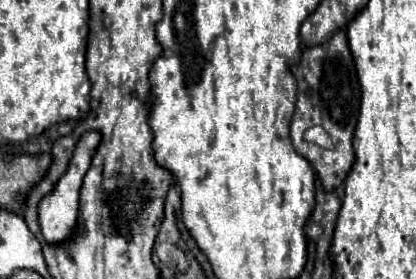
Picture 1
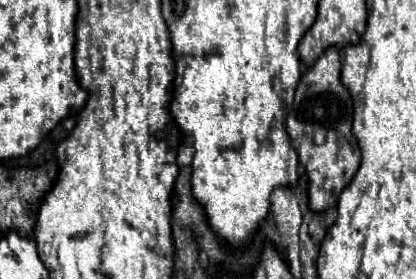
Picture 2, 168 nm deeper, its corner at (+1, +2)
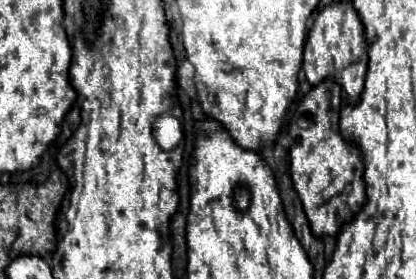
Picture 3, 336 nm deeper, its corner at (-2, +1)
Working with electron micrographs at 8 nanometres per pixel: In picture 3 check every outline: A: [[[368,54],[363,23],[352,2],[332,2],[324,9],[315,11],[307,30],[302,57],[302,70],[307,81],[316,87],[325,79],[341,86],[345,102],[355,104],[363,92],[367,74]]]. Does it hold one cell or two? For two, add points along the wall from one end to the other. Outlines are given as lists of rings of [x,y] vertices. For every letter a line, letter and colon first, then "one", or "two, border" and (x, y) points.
A: one

